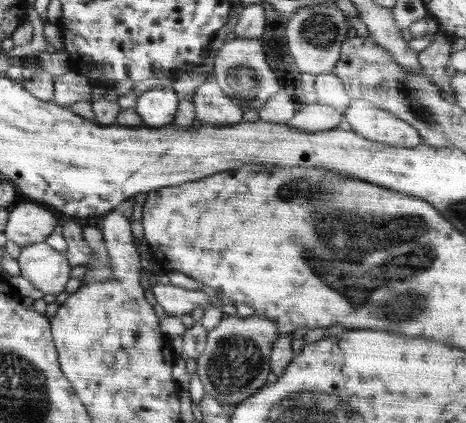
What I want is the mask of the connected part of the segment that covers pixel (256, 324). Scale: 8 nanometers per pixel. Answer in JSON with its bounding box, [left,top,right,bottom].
[196,314,280,406]

